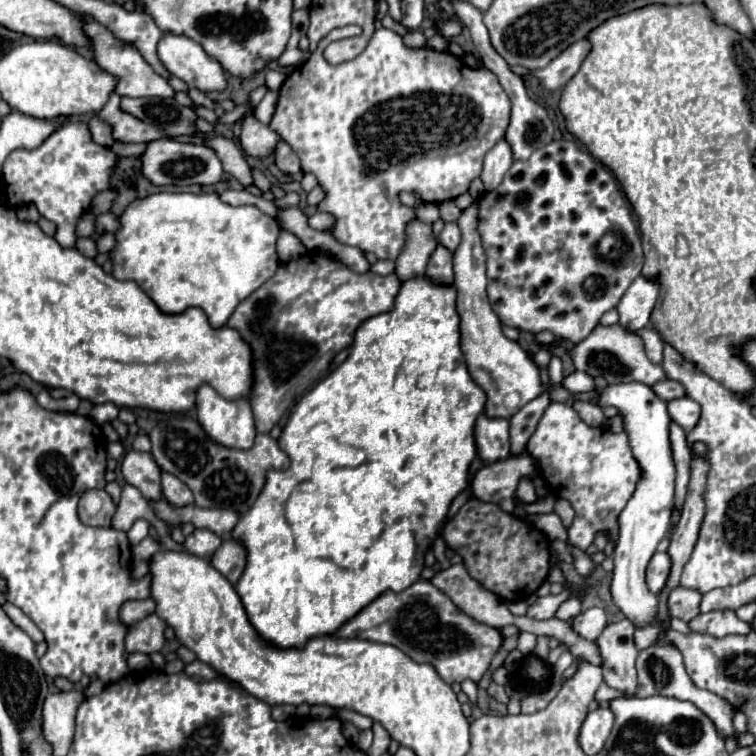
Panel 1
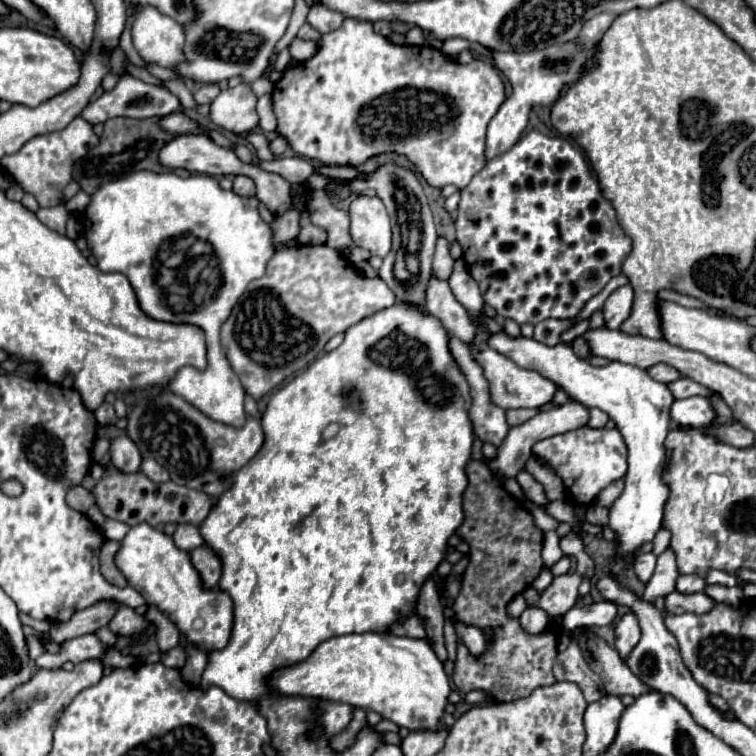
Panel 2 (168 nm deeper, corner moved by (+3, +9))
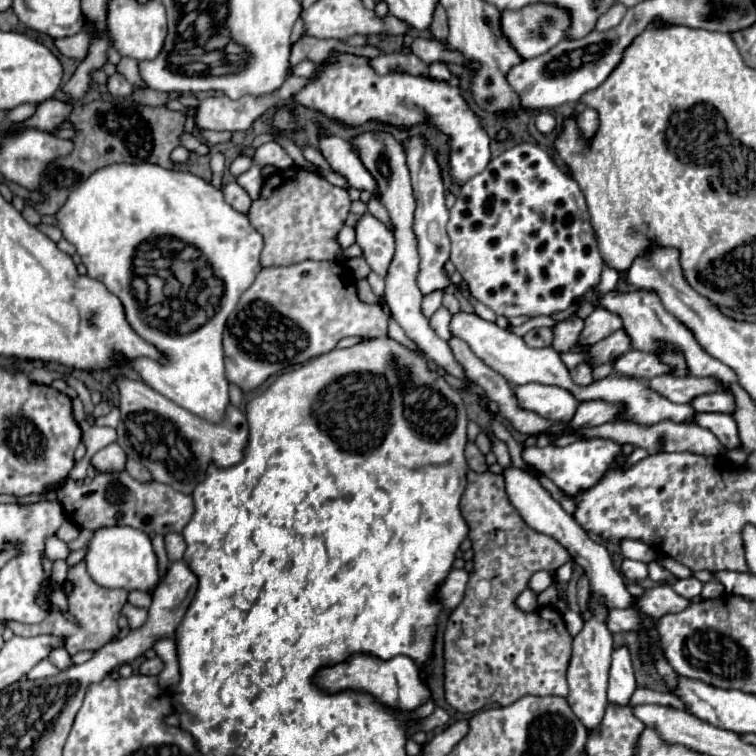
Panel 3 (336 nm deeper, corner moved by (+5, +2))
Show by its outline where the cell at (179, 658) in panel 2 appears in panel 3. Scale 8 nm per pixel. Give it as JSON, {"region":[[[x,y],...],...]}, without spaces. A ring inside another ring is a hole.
{"region":[[[154,657],[154,659],[146,659],[146,661],[140,665],[140,669],[138,669],[138,671],[140,671],[142,675],[158,675],[162,669],[164,669],[162,659]]]}

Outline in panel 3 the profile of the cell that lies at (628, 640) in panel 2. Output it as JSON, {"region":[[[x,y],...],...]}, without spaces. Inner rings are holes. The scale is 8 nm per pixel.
{"region":[[[626,645],[614,649],[612,667],[610,667],[610,685],[608,685],[608,701],[618,705],[628,705],[630,695],[636,689],[632,657]]]}

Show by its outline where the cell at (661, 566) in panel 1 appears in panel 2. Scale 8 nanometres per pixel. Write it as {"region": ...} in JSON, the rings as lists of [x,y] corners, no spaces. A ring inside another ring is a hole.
{"region":[[[652,552],[634,558],[634,572],[636,572],[636,576],[642,582],[648,582],[650,580],[650,576],[654,572],[654,566],[656,566],[656,556]]]}

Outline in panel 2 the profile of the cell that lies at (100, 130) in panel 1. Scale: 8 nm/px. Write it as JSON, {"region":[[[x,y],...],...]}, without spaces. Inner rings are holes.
{"region":[[[124,74],[120,78],[120,82],[114,86],[114,90],[110,92],[104,92],[98,100],[90,102],[84,110],[82,110],[82,118],[88,120],[90,124],[98,124],[98,122],[104,122],[108,118],[116,118],[116,116],[128,116],[128,118],[152,118],[152,116],[166,116],[166,114],[172,114],[180,108],[180,100],[168,92],[166,88],[162,86],[152,86],[152,84],[146,84],[134,76],[128,76]]]}

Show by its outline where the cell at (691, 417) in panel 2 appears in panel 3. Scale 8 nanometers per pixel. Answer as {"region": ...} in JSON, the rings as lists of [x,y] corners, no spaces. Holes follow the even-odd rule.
{"region":[[[694,413],[692,419],[696,425],[710,429],[722,443],[726,449],[734,449],[740,445],[738,439],[738,429],[736,429],[736,421],[732,419],[732,415],[710,415],[710,413]]]}

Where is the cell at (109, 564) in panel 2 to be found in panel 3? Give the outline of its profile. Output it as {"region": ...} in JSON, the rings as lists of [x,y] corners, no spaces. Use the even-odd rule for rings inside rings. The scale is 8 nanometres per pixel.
{"region":[[[80,561],[78,565],[74,565],[68,571],[68,579],[74,581],[74,591],[68,597],[68,615],[64,617],[62,613],[50,613],[40,625],[24,625],[18,621],[8,621],[6,625],[14,631],[14,635],[20,637],[34,637],[34,635],[62,635],[66,637],[66,649],[70,655],[76,655],[78,651],[98,651],[100,647],[104,647],[108,641],[112,641],[118,633],[118,617],[120,617],[120,609],[128,599],[128,591],[126,589],[106,589],[106,587],[98,587],[98,583],[94,583],[94,579],[90,579],[88,571],[86,571],[86,561]]]}

